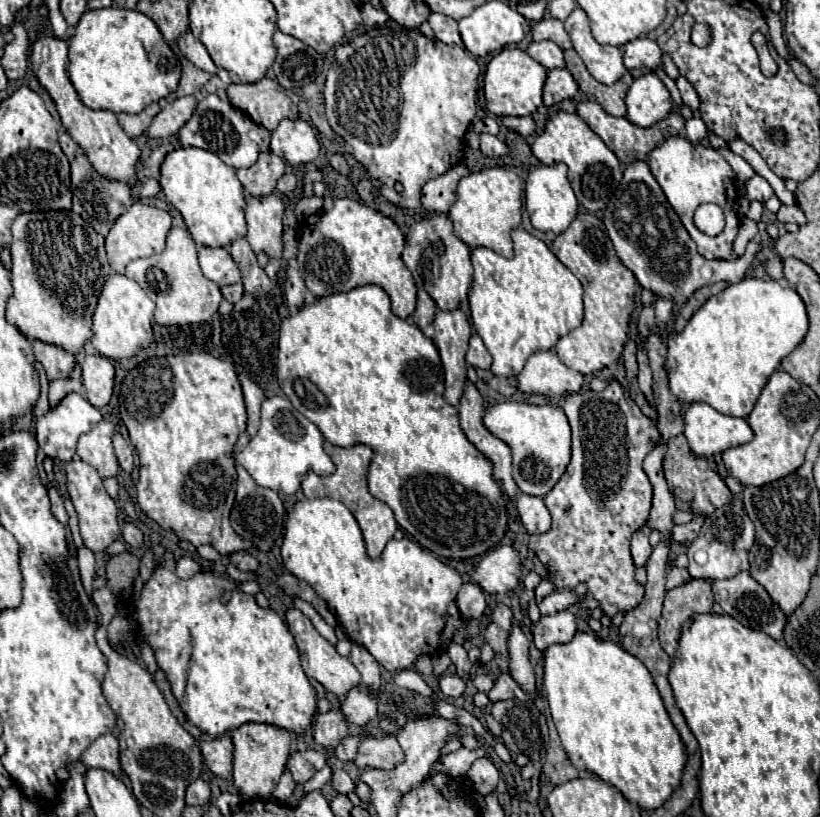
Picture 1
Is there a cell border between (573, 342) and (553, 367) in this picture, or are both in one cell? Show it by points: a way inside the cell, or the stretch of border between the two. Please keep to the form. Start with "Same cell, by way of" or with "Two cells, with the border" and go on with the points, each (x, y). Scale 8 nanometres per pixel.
Two cells, with the border (553, 350), (565, 366), (580, 372), (586, 379)

